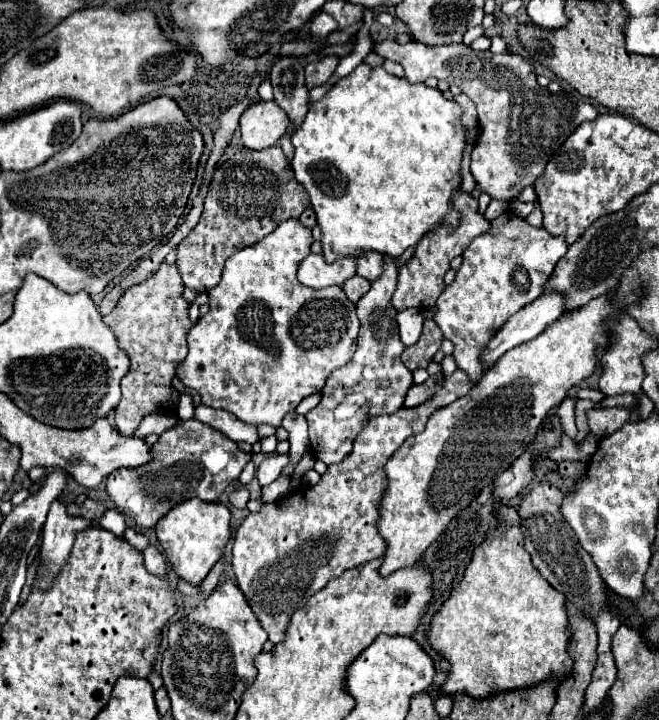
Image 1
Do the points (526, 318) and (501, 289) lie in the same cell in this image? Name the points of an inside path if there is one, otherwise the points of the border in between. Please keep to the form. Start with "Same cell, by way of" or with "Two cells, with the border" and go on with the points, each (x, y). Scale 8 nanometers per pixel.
Two cells, with the border (491, 338), (509, 320), (509, 317), (512, 317), (517, 311), (535, 301), (544, 292)

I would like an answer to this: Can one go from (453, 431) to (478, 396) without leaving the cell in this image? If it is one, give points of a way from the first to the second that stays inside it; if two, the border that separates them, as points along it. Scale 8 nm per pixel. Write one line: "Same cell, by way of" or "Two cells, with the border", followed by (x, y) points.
Same cell, by way of (473, 414)

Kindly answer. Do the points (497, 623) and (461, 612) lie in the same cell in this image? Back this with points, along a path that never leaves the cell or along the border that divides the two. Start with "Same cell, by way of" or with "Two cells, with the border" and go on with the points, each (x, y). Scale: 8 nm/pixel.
Same cell, by way of (479, 619)

